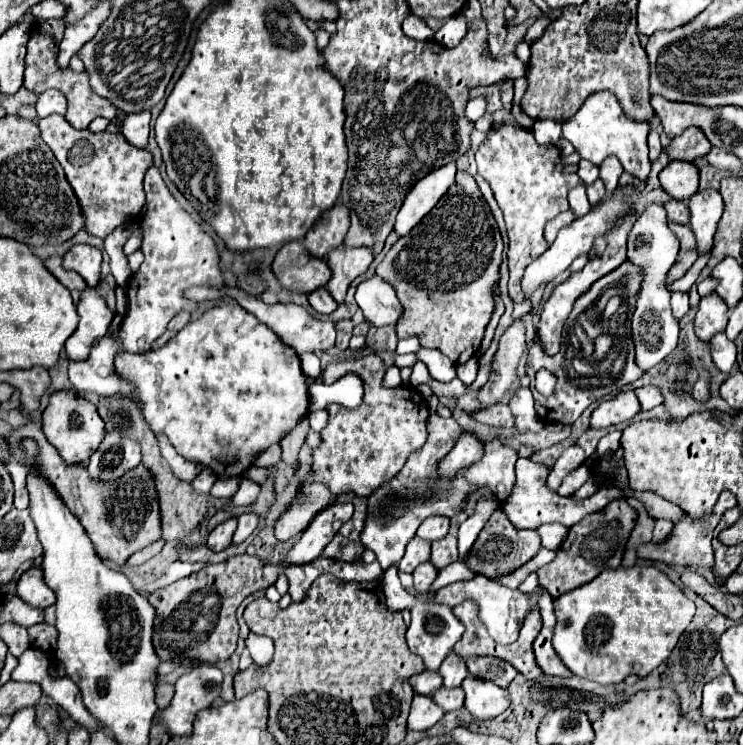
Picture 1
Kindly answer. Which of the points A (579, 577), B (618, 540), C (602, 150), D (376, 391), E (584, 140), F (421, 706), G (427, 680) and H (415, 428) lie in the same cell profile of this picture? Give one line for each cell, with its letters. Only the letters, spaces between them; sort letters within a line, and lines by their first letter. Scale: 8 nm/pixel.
A B
C E
D H
F
G

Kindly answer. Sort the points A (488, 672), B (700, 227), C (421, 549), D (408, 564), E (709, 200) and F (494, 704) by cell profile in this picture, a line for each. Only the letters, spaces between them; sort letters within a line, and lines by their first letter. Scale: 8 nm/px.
A
B E
C D
F

